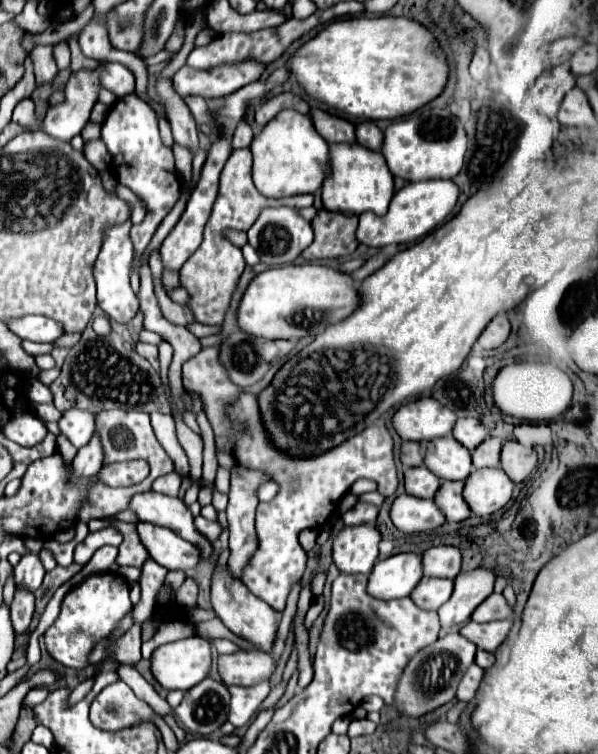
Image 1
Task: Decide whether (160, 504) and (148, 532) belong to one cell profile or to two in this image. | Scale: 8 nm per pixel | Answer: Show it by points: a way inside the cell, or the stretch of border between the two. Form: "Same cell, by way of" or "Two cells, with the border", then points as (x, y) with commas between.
Two cells, with the border (139, 521), (168, 527), (177, 535), (184, 537), (189, 543), (195, 544), (197, 549), (200, 549), (200, 561)

